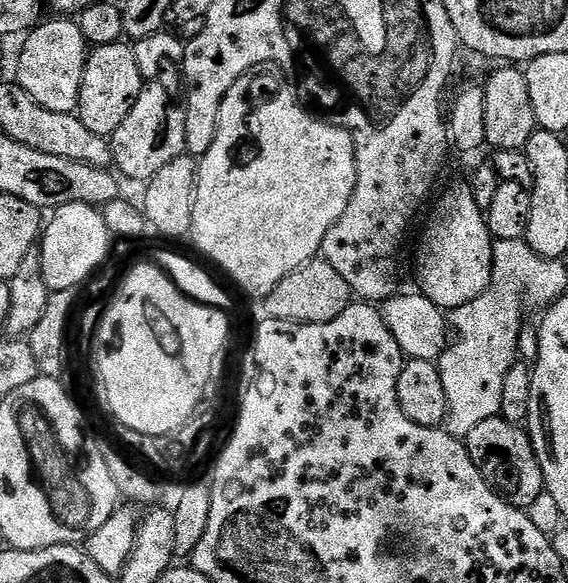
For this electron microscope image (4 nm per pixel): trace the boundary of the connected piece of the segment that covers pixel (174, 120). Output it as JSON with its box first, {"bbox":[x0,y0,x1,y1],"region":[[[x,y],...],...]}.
{"bbox":[111,80,186,183],"region":[[[153,80],[145,85],[139,92],[139,100],[135,100],[135,108],[131,108],[131,113],[127,115],[127,120],[115,128],[111,139],[113,166],[122,179],[148,183],[155,172],[160,172],[166,164],[171,164],[171,160],[186,153],[185,111],[178,103],[177,106],[173,103],[163,83],[161,80]]]}

